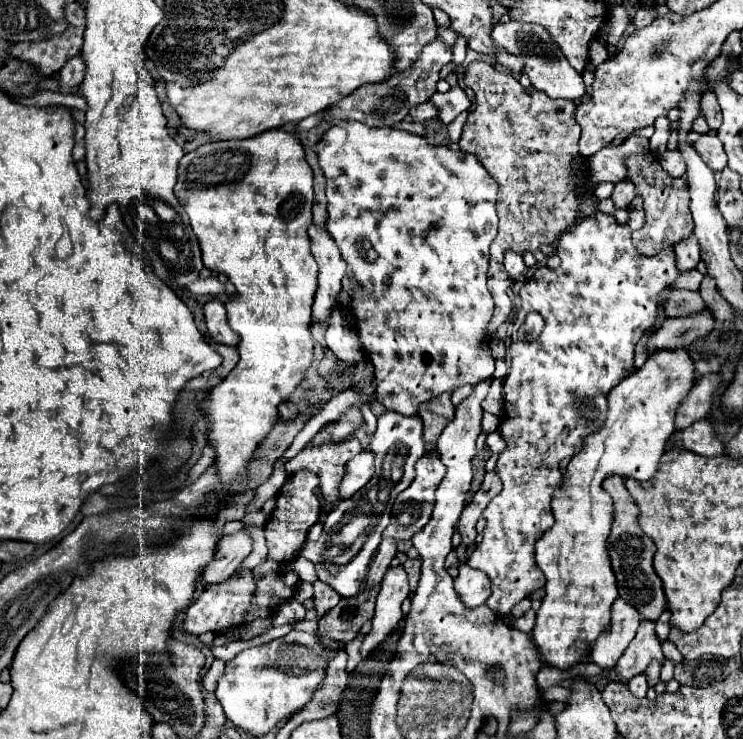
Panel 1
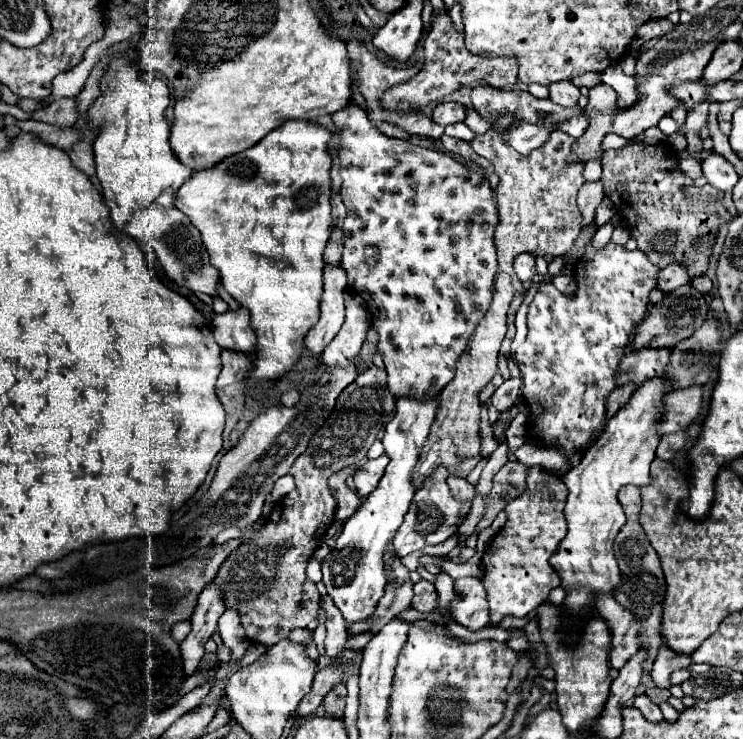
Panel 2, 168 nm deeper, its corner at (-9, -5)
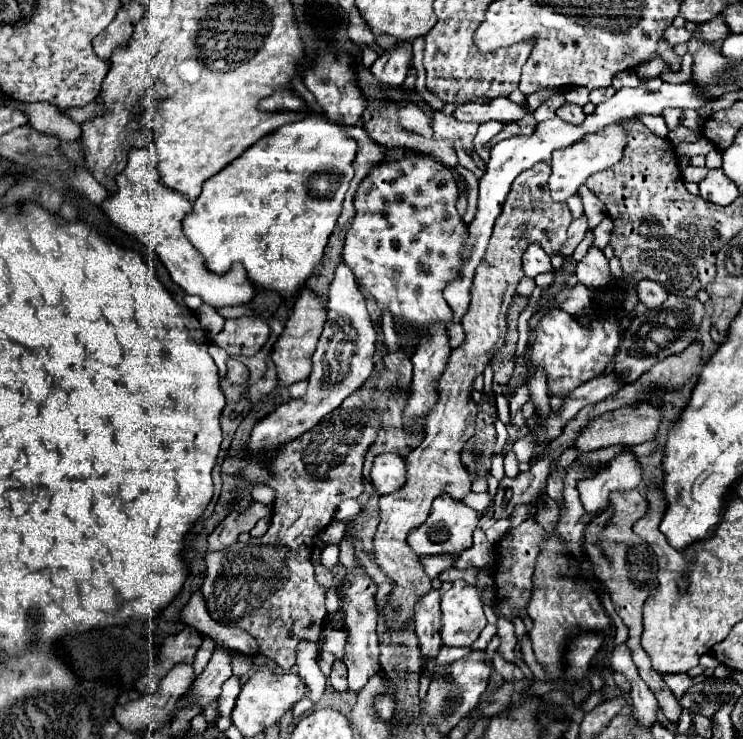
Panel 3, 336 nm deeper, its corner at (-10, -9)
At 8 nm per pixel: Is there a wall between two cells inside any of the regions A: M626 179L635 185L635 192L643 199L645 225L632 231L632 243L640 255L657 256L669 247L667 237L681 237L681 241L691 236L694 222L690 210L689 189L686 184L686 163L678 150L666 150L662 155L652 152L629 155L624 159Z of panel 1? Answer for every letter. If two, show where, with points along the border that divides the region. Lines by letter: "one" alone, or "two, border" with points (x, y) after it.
A: two, border (659, 155), (660, 164), (668, 172), (673, 176), (681, 176), (683, 178)

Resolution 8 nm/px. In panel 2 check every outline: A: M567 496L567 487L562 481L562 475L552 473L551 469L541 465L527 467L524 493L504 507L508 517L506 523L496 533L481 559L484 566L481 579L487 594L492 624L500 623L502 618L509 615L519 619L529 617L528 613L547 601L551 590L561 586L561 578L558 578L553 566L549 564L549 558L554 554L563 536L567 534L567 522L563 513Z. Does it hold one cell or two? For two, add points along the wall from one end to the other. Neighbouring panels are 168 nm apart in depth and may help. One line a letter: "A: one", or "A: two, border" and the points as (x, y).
A: one

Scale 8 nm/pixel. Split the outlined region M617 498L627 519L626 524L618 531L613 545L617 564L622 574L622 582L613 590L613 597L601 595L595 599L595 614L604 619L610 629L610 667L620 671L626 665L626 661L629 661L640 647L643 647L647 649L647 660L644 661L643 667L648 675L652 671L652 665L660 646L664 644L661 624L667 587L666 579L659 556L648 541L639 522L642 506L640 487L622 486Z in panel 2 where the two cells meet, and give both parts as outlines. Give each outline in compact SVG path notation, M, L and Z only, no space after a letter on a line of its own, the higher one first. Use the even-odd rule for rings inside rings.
M634 485L622 486L618 491L617 498L622 505L622 509L624 509L627 521L614 539L613 550L622 574L622 582L613 590L613 598L639 620L639 643L641 647L647 649L647 660L644 661L643 667L648 675L652 671L652 665L660 646L664 644L661 624L667 587L666 579L659 556L648 541L639 522L642 506L640 487Z
M608 595L595 599L595 614L607 623L611 633L609 665L615 670L622 669L640 649L639 620L627 608Z

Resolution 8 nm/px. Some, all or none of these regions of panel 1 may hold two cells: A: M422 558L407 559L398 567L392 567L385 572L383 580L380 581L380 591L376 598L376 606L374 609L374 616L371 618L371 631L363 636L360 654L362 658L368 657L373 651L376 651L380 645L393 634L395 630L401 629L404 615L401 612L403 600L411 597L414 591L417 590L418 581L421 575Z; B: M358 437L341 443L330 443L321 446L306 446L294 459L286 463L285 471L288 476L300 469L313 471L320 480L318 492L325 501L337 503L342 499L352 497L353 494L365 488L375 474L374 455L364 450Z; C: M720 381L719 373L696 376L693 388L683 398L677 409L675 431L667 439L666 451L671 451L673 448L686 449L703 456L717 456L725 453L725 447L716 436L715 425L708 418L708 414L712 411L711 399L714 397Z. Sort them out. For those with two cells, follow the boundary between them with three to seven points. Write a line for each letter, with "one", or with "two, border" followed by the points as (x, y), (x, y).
A: two, border (402, 564), (407, 579), (411, 594)
B: two, border (364, 450), (358, 452), (345, 465), (338, 488), (339, 495), (342, 498)
C: two, border (708, 419), (702, 419), (675, 430)

